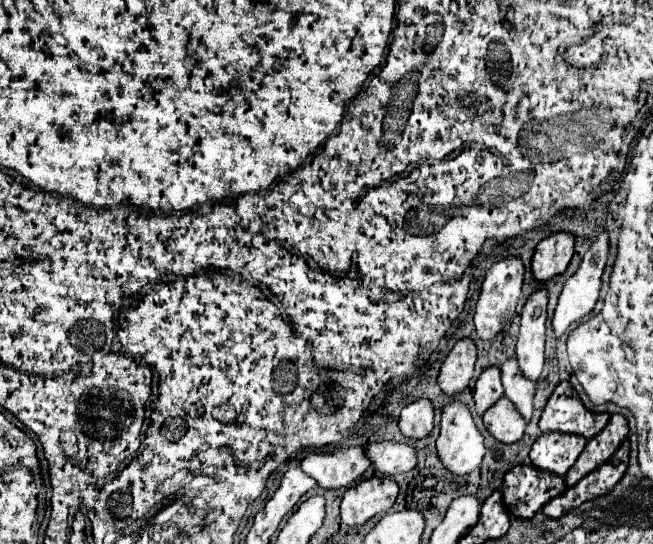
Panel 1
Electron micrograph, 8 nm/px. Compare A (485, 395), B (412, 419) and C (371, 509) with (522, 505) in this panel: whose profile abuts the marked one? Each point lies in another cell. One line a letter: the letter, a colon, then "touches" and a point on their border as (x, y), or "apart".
A: apart
B: apart
C: apart

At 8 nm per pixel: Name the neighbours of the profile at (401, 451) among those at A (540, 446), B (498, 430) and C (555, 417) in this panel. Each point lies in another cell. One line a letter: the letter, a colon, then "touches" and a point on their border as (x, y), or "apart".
A: apart
B: apart
C: apart

